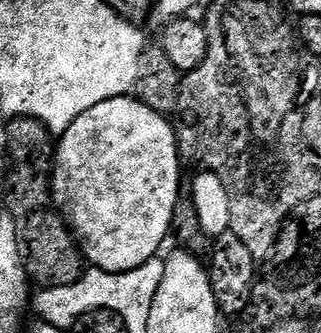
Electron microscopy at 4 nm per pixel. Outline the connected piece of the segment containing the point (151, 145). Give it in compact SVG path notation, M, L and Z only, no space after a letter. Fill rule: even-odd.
M113 97L110 104L101 105L97 109L91 110L82 120L76 120L58 138L53 162L53 172L51 174L51 192L56 209L63 214L63 220L67 222L68 229L74 236L83 238L84 248L91 255L90 264L97 269L103 269L106 273L123 273L131 269L141 267L150 257L156 256L160 252L163 240L168 240L171 231L171 220L173 219L173 207L179 198L179 165L181 166L181 154L177 144L177 133L166 116L157 111L153 111L131 97Z

